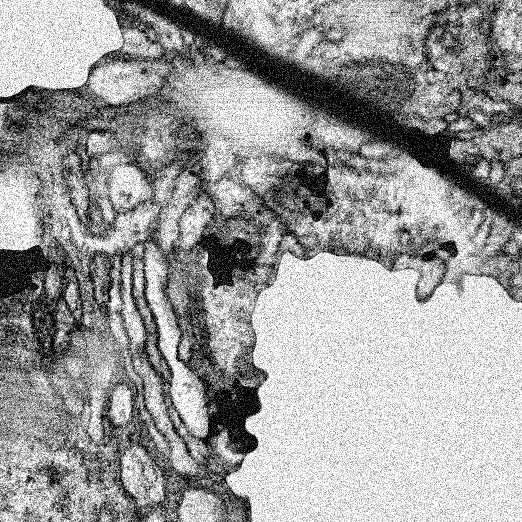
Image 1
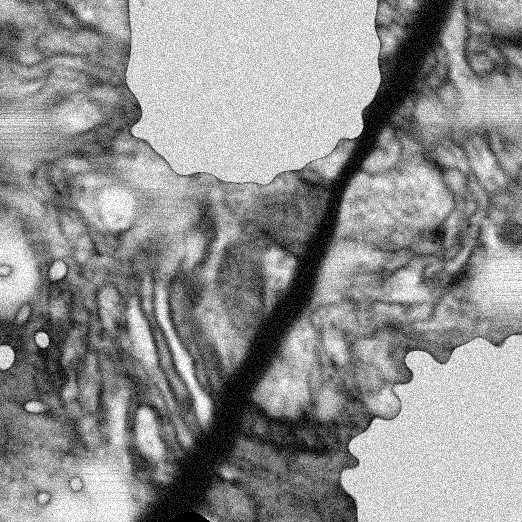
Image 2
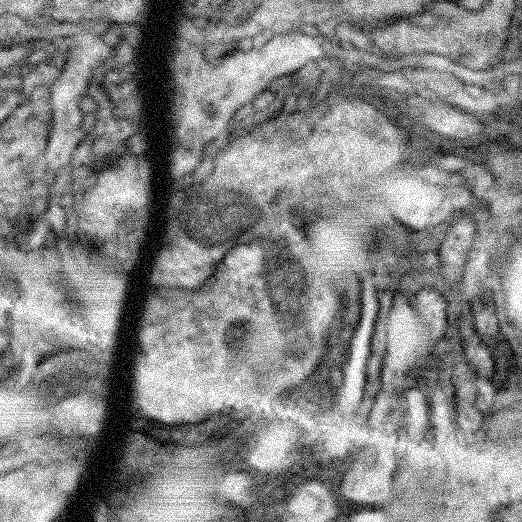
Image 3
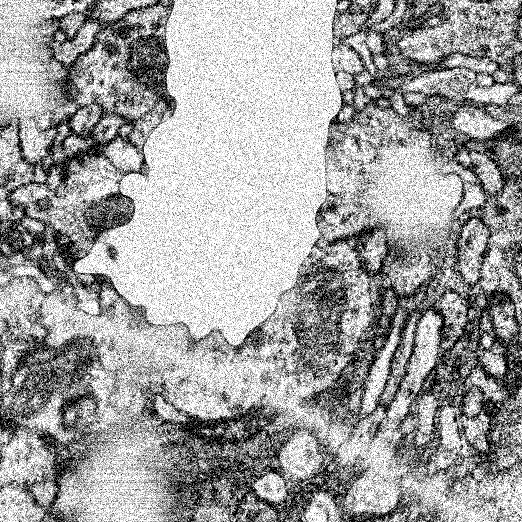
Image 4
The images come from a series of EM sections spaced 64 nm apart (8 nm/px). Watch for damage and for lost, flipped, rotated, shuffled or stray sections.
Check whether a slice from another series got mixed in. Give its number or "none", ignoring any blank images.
none

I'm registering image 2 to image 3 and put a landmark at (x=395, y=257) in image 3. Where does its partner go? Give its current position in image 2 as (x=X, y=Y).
(x=134, y=263)

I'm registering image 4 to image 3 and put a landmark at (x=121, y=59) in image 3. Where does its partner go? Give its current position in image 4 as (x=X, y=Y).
(x=65, y=52)

